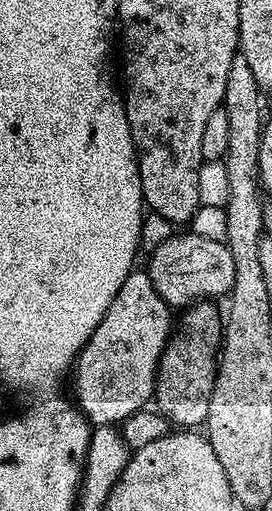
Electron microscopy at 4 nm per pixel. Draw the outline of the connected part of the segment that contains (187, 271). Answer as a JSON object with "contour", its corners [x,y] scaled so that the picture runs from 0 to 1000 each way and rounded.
{"contour":[[[702,450],[680,452],[680,462],[632,462],[603,470],[559,493],[544,509],[537,530],[566,568],[636,605],[662,607],[728,587],[768,583],[835,581],[860,560],[860,505],[846,497],[835,476],[816,472],[776,472],[768,466],[728,464]]]}

